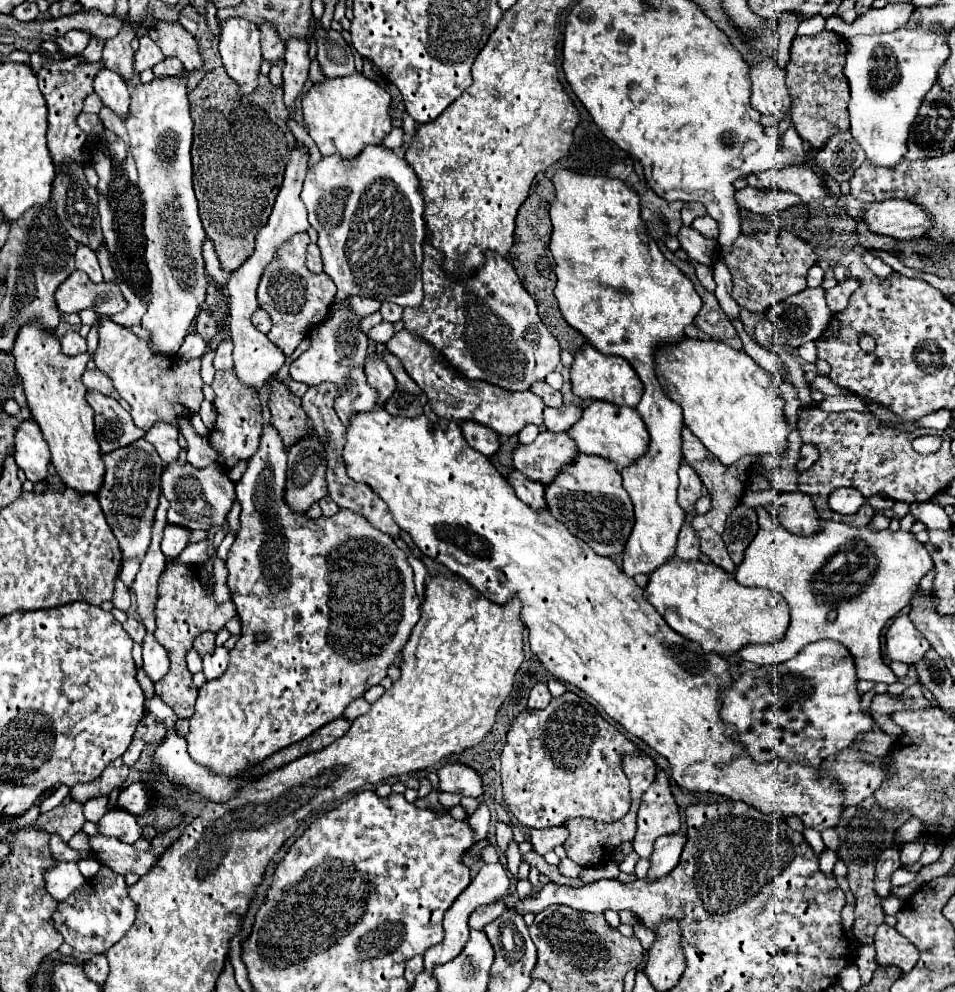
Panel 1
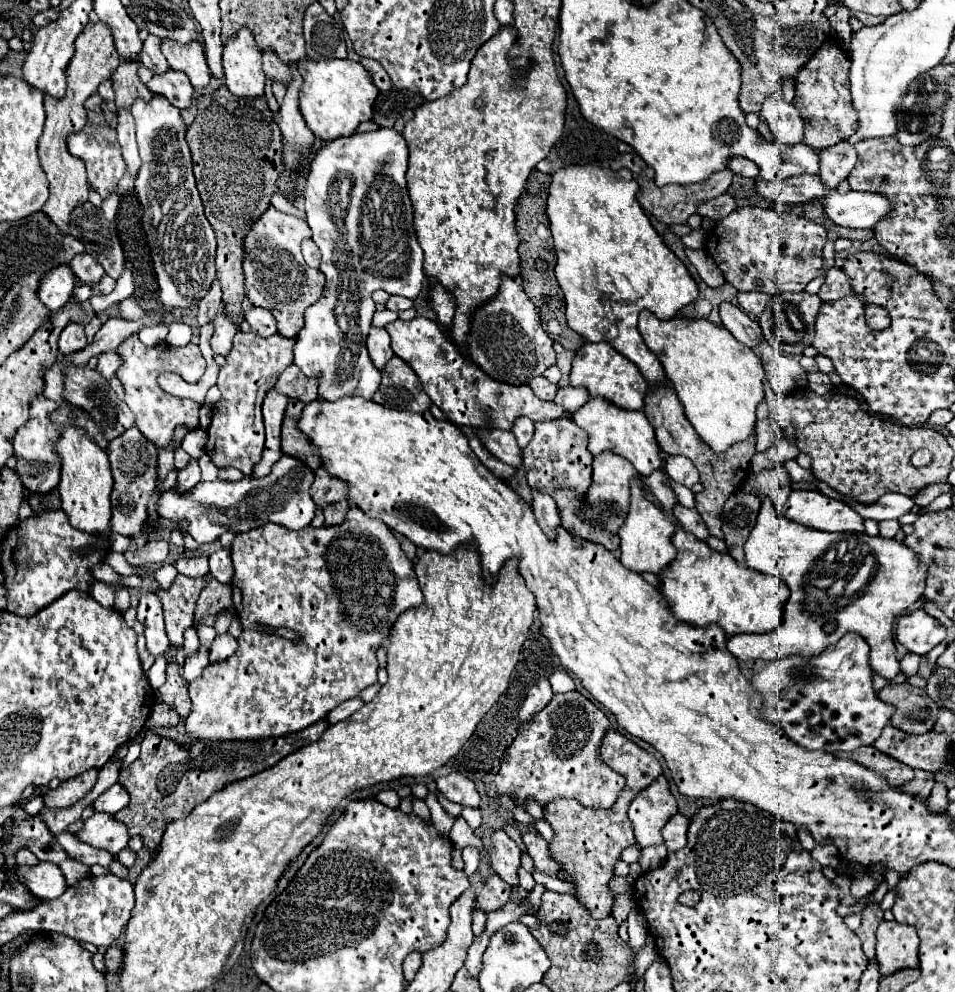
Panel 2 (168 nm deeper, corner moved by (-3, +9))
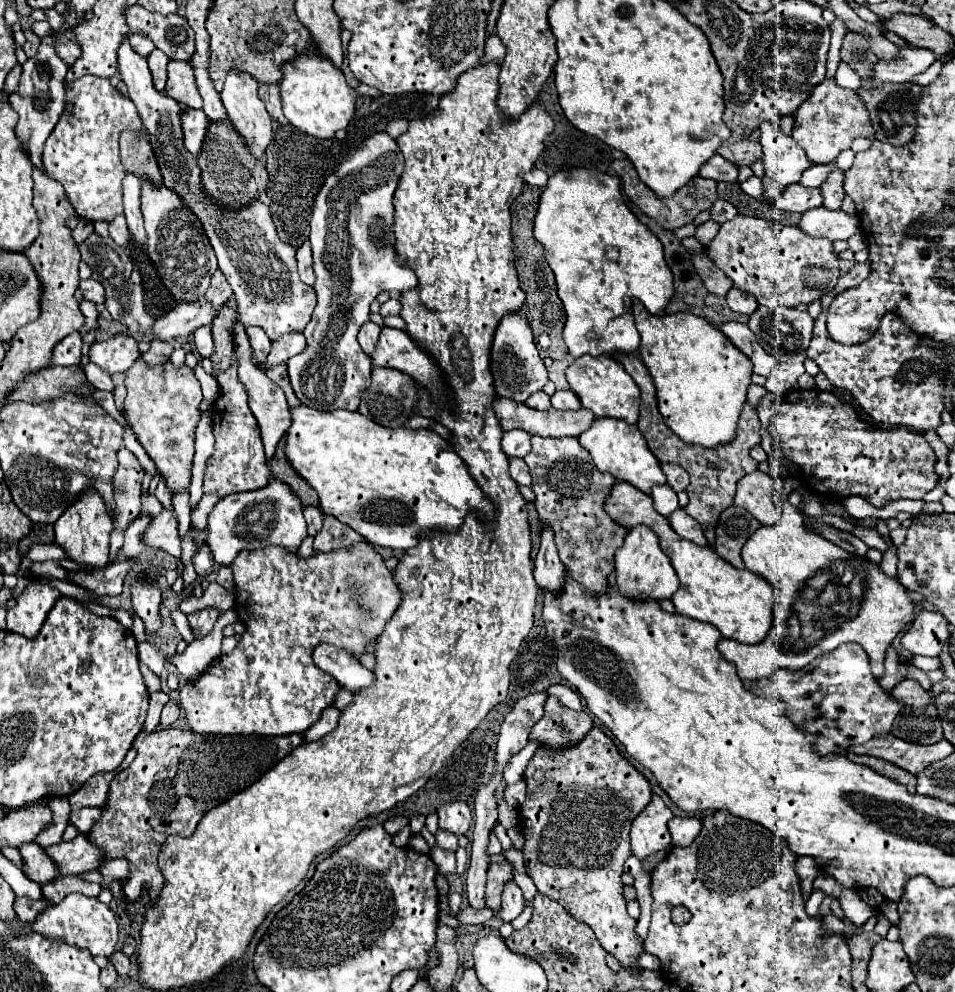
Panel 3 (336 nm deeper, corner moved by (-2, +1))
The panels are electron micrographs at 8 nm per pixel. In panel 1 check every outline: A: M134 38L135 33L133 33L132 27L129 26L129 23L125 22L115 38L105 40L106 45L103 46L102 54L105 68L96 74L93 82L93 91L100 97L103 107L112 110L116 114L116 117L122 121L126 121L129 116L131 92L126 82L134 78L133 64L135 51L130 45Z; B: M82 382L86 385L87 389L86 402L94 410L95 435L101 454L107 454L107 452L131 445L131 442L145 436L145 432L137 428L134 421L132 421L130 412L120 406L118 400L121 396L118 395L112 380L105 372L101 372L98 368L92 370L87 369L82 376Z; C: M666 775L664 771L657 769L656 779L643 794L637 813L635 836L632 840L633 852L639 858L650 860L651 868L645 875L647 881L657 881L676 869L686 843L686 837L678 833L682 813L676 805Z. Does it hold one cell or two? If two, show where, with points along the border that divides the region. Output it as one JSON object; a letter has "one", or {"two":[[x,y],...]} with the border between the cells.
{"A":{"two":[[105,68],[115,71],[126,81]]},"B":{"two":[[87,389],[96,389],[117,400]]},"C":{"two":[[677,833],[660,835],[653,842],[649,859]]}}

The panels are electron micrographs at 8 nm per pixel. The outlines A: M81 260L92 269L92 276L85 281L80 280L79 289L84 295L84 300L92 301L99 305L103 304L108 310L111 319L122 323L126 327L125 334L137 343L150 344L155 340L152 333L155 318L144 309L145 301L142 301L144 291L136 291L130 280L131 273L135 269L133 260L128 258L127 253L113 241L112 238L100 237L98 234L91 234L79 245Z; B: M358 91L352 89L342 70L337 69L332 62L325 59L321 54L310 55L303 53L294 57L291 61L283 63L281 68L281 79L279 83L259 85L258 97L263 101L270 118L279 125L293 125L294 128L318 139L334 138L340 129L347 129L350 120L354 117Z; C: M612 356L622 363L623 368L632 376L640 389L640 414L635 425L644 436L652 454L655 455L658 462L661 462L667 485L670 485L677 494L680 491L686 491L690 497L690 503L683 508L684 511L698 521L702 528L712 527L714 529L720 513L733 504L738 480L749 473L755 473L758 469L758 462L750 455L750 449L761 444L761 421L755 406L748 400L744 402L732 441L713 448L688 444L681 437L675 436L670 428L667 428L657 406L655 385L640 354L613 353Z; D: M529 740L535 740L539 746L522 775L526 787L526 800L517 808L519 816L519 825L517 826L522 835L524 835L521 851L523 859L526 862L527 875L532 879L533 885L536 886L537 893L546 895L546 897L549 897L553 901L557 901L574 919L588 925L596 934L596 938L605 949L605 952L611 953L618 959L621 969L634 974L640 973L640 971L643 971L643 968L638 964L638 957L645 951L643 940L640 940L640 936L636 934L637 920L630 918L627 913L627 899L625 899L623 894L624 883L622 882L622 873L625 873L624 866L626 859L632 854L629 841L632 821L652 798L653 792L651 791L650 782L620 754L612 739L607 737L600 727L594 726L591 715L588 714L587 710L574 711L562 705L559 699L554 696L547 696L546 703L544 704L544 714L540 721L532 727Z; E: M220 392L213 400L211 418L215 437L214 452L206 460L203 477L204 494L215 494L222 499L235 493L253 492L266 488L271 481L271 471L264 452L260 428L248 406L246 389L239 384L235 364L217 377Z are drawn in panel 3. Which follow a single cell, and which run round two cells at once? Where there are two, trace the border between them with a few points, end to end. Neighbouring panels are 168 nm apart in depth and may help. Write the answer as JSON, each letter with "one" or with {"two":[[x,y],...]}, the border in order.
{"A":{"two":[[91,278],[97,280],[104,290],[103,303]]},"B":{"two":[[279,83],[278,91],[281,111],[287,123]]},"C":{"two":[[661,463],[675,462],[686,471],[689,479],[686,490]]},"D":{"two":[[593,725],[580,739],[563,748],[539,746]]},"E":"one"}

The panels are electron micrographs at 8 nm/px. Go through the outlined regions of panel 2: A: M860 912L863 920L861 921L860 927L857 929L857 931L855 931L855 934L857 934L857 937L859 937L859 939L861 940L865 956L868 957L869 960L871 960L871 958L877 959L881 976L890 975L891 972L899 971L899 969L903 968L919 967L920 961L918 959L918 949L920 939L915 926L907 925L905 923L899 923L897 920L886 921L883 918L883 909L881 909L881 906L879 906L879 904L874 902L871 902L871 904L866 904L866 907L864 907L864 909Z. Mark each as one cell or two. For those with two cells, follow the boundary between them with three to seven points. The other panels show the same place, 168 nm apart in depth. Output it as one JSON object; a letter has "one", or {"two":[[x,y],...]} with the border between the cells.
{"A":{"two":[[883,918],[874,932],[876,957]]}}

